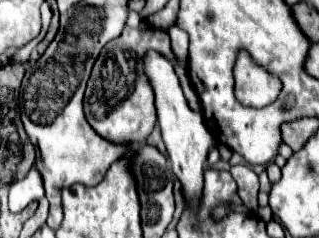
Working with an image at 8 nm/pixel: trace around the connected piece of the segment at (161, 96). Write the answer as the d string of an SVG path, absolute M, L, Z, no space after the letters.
M146 51L142 61L144 61L144 73L150 79L150 87L154 91L154 105L156 105L156 113L158 113L158 125L162 129L162 139L164 139L168 155L170 155L172 171L176 173L176 177L180 179L180 183L184 187L186 201L188 199L198 199L200 193L202 193L202 183L204 183L202 173L204 173L204 167L206 167L206 155L208 155L208 149L214 145L214 137L208 131L208 127L204 123L204 117L200 113L194 113L188 107L188 101L182 93L180 79L174 71L172 61L166 59L158 51Z

